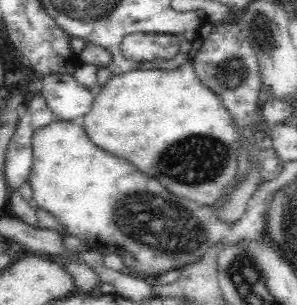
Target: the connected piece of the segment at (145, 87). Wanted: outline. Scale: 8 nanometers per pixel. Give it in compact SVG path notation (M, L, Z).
M186 59L178 68L136 69L112 75L104 86L94 90L92 106L80 122L96 146L130 160L140 172L160 180L172 194L195 200L200 205L217 206L234 188L239 179L236 168L241 130L220 97L198 78L192 59Z

